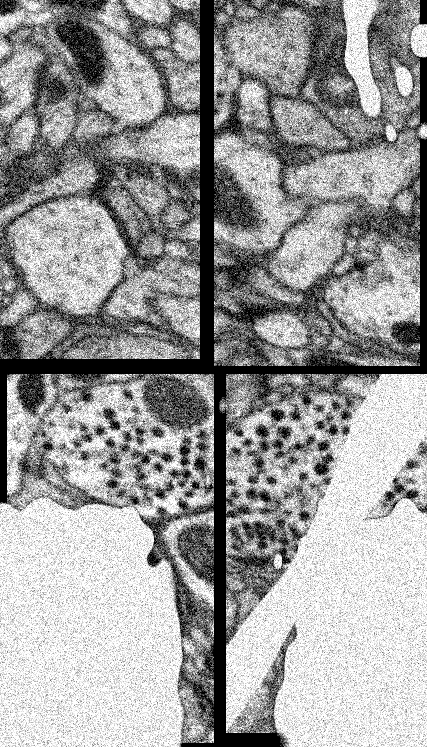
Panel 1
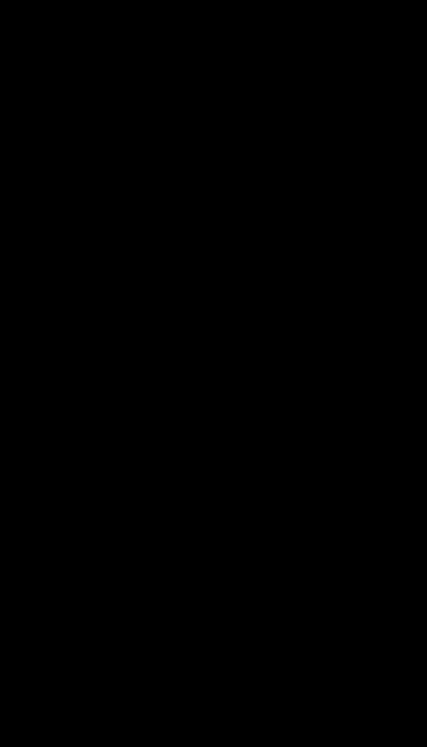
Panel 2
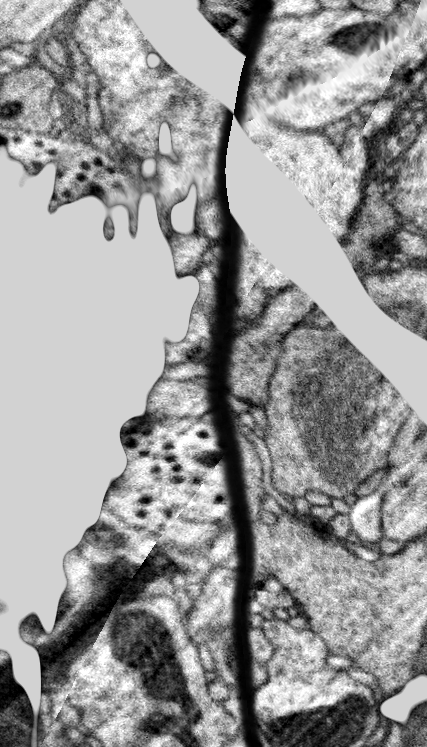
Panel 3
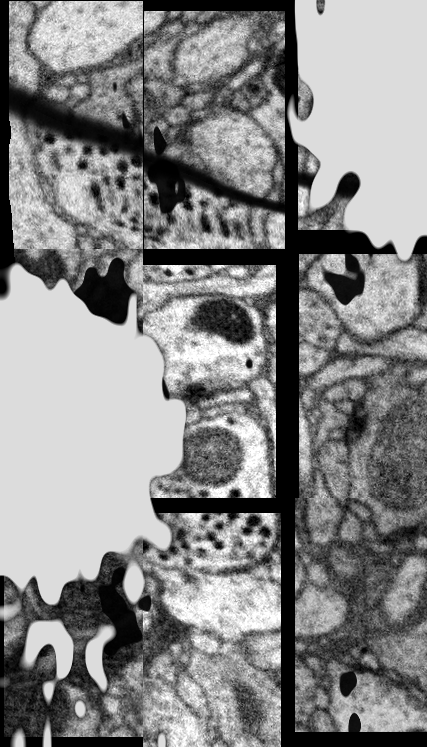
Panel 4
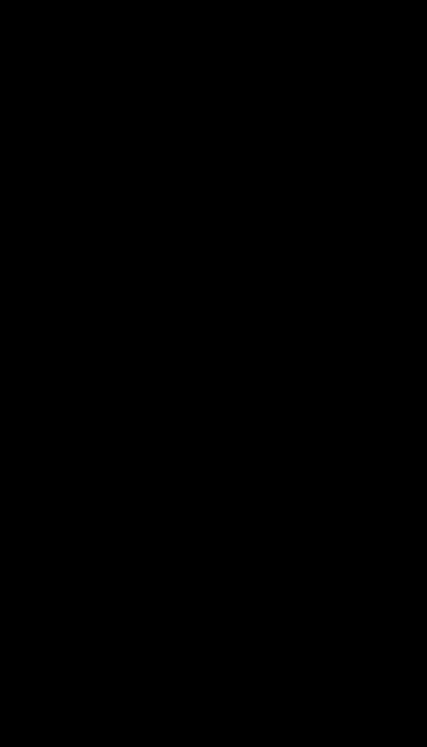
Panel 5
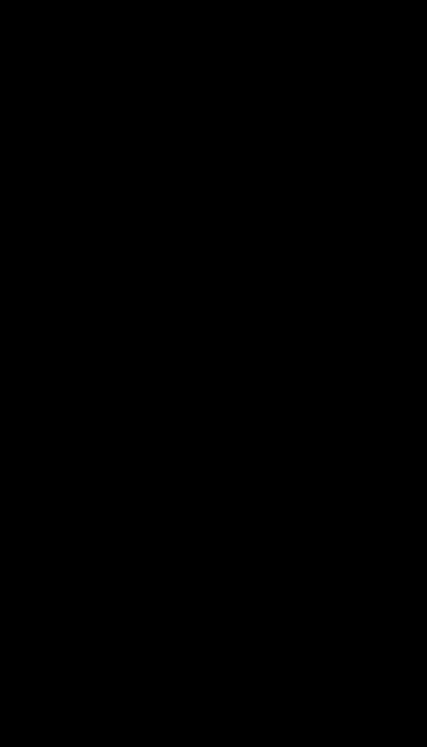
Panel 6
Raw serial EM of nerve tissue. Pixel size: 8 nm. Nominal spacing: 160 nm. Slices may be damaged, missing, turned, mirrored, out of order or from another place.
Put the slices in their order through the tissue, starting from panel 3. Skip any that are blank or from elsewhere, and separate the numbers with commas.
3, 4, 1

